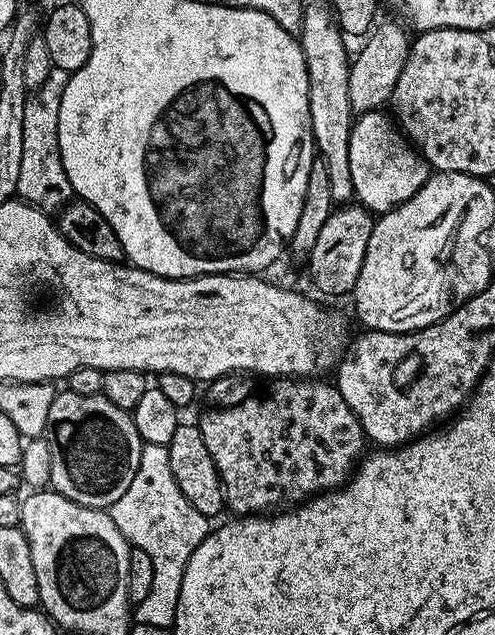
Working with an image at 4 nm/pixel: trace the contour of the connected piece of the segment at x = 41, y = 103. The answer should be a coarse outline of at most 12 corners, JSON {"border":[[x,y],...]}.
{"border":[[67,77],[27,97],[17,197],[47,212],[75,197],[60,156]]}

